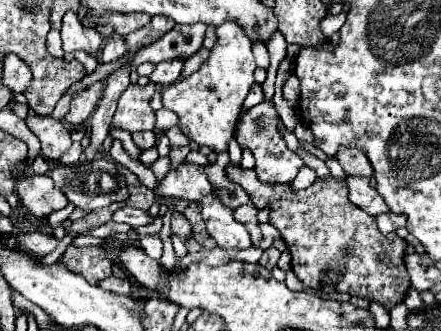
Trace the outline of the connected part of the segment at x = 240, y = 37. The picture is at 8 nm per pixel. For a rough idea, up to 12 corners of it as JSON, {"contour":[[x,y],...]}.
{"contour":[[233,22],[201,68],[163,90],[193,142],[225,152],[255,84]]}

